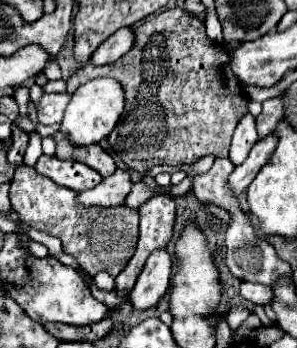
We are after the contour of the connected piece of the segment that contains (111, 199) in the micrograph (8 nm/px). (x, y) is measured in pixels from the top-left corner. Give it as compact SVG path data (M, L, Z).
M117 169L113 175L105 177L97 187L79 193L75 201L83 207L117 207L125 203L129 191L131 191L129 173Z

